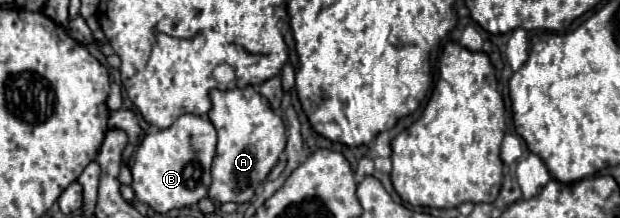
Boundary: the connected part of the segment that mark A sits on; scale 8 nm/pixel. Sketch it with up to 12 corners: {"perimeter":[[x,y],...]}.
{"perimeter":[[256,88],[212,90],[214,202],[248,202],[284,146]]}

